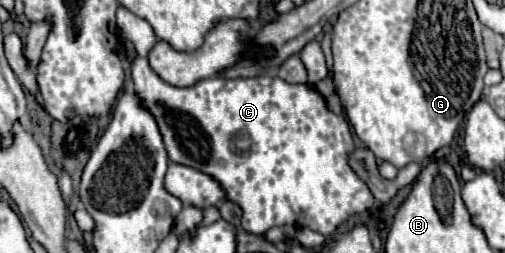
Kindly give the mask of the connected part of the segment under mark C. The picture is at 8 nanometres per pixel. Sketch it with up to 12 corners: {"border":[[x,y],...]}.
{"border":[[133,61],[169,159],[243,229],[327,237],[375,203],[311,85],[173,87]]}

